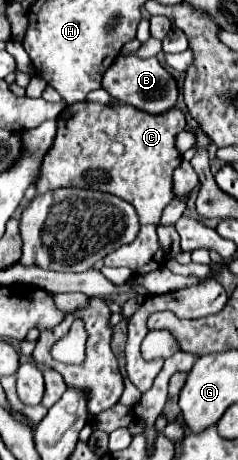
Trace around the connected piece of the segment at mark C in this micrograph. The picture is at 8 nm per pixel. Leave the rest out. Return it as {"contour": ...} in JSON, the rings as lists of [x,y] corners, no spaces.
{"contour":[[[83,101],[83,103],[67,105],[65,111],[61,111],[57,123],[59,123],[59,129],[55,135],[55,143],[43,159],[41,179],[37,183],[39,193],[59,189],[59,187],[99,189],[99,191],[105,191],[105,193],[111,193],[111,195],[117,195],[117,197],[129,201],[135,207],[135,211],[141,219],[141,225],[149,225],[149,223],[159,225],[163,209],[175,199],[187,203],[189,193],[177,197],[173,193],[173,181],[171,181],[175,167],[179,167],[179,163],[183,161],[181,153],[175,149],[175,137],[177,137],[177,133],[181,133],[187,127],[185,115],[177,107],[169,109],[163,115],[149,115],[149,113],[137,111],[135,107],[129,107],[121,101],[107,103],[107,105]]]}

